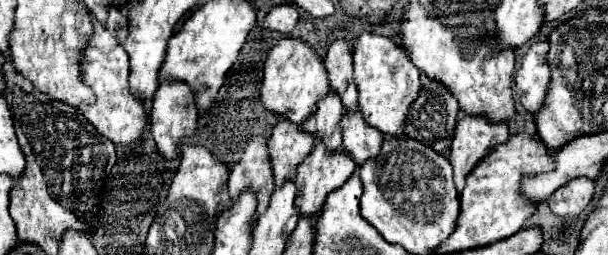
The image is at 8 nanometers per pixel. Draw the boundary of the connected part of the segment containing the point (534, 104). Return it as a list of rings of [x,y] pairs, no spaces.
[[[537,40],[535,44],[531,44],[527,54],[523,56],[521,68],[517,68],[515,72],[517,96],[525,106],[525,110],[529,110],[531,114],[539,112],[549,78],[551,78],[547,58],[545,58],[547,50],[549,50],[549,44],[543,40]]]

